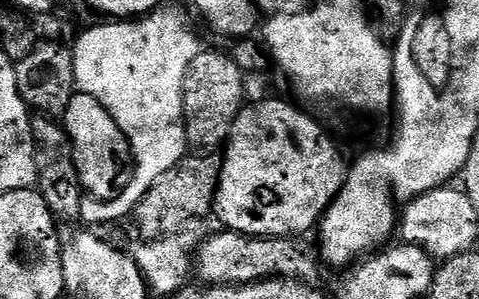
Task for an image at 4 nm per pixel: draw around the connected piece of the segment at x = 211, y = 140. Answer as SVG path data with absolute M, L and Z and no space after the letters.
M201 50L198 58L190 62L190 70L184 79L184 129L193 149L216 150L227 141L241 108L246 104L244 79L244 69L225 53L223 56L220 52Z

